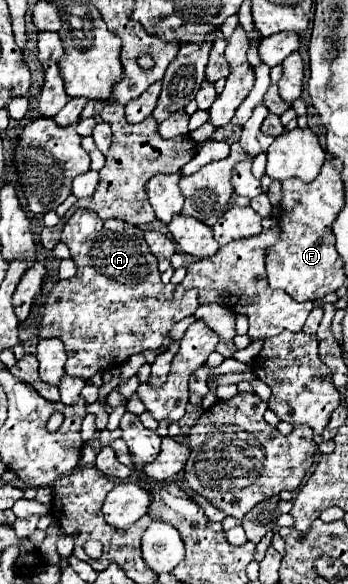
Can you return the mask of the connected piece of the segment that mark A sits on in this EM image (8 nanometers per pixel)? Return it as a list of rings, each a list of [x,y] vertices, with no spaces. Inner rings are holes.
[[[75,211],[61,231],[61,241],[71,249],[71,259],[77,265],[77,275],[59,281],[47,295],[43,319],[39,325],[39,337],[57,337],[63,341],[67,351],[67,375],[91,379],[95,373],[111,371],[125,363],[131,355],[143,349],[159,349],[163,339],[169,335],[171,327],[193,315],[199,307],[197,291],[185,291],[181,285],[163,283],[157,269],[157,257],[149,251],[143,231],[137,225],[125,223],[121,219],[97,219],[93,211]]]

